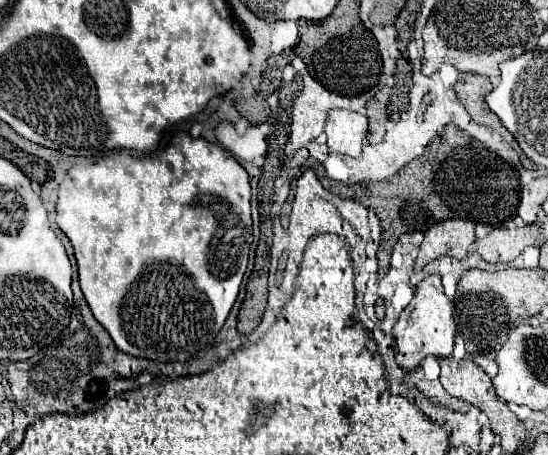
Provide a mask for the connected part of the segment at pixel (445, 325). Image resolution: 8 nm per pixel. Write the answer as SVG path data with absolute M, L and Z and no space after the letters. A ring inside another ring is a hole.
M429 274L423 278L423 282L417 286L413 300L409 306L399 314L395 326L393 326L393 338L395 338L395 358L397 364L413 370L417 368L425 356L433 354L437 358L451 356L453 350L453 336L455 336L455 320L453 320L453 304L443 292L441 276Z

